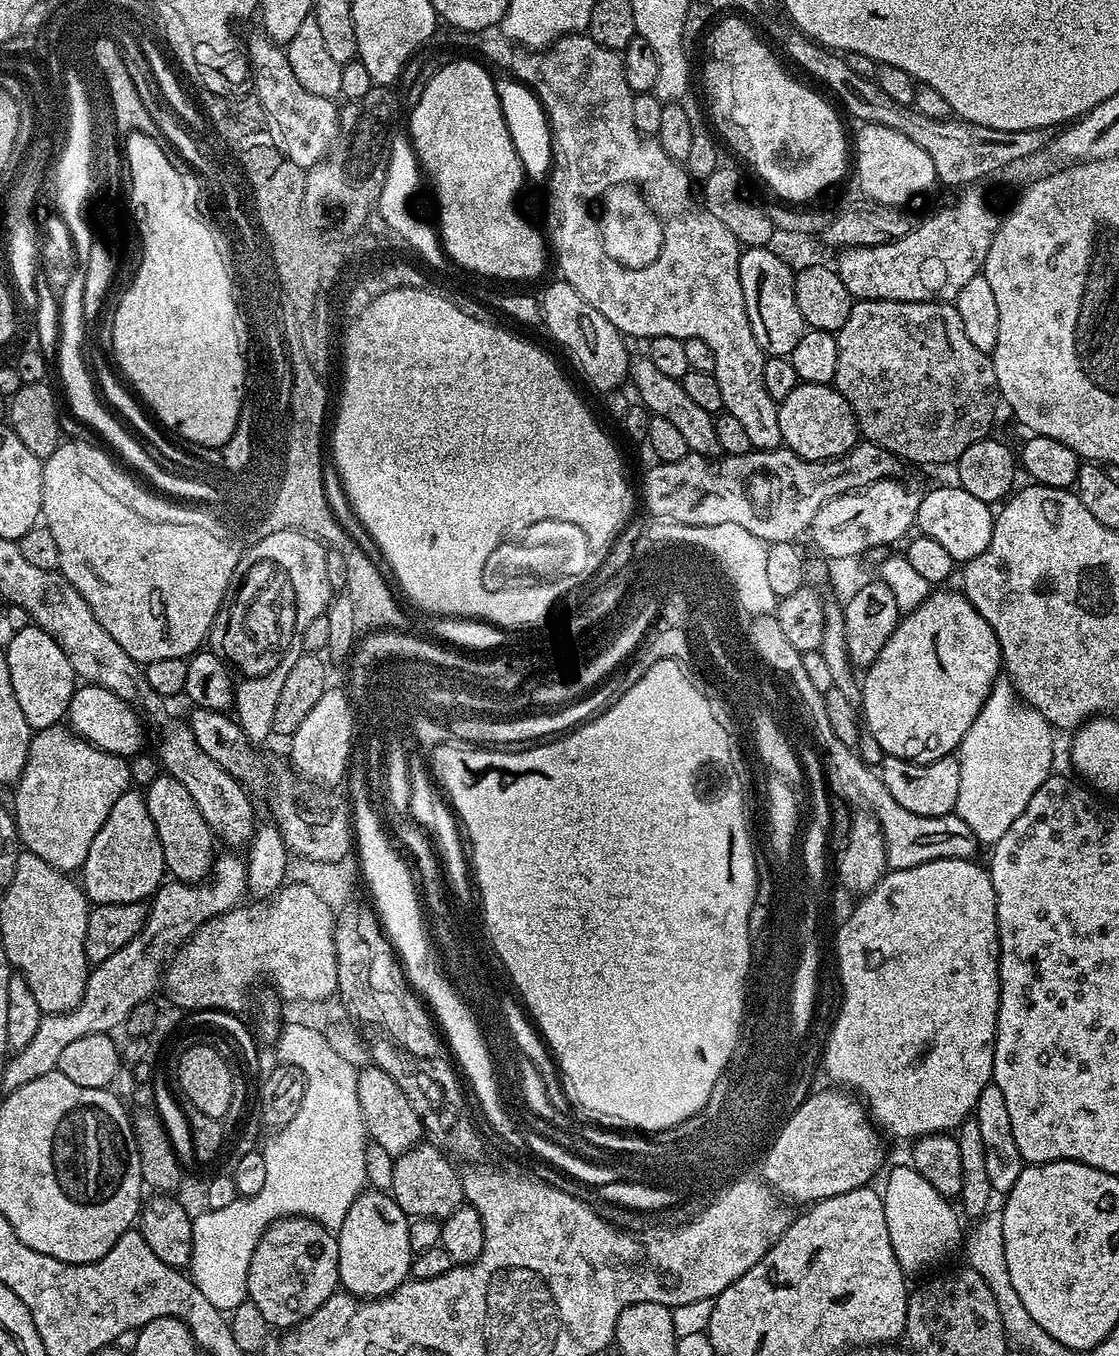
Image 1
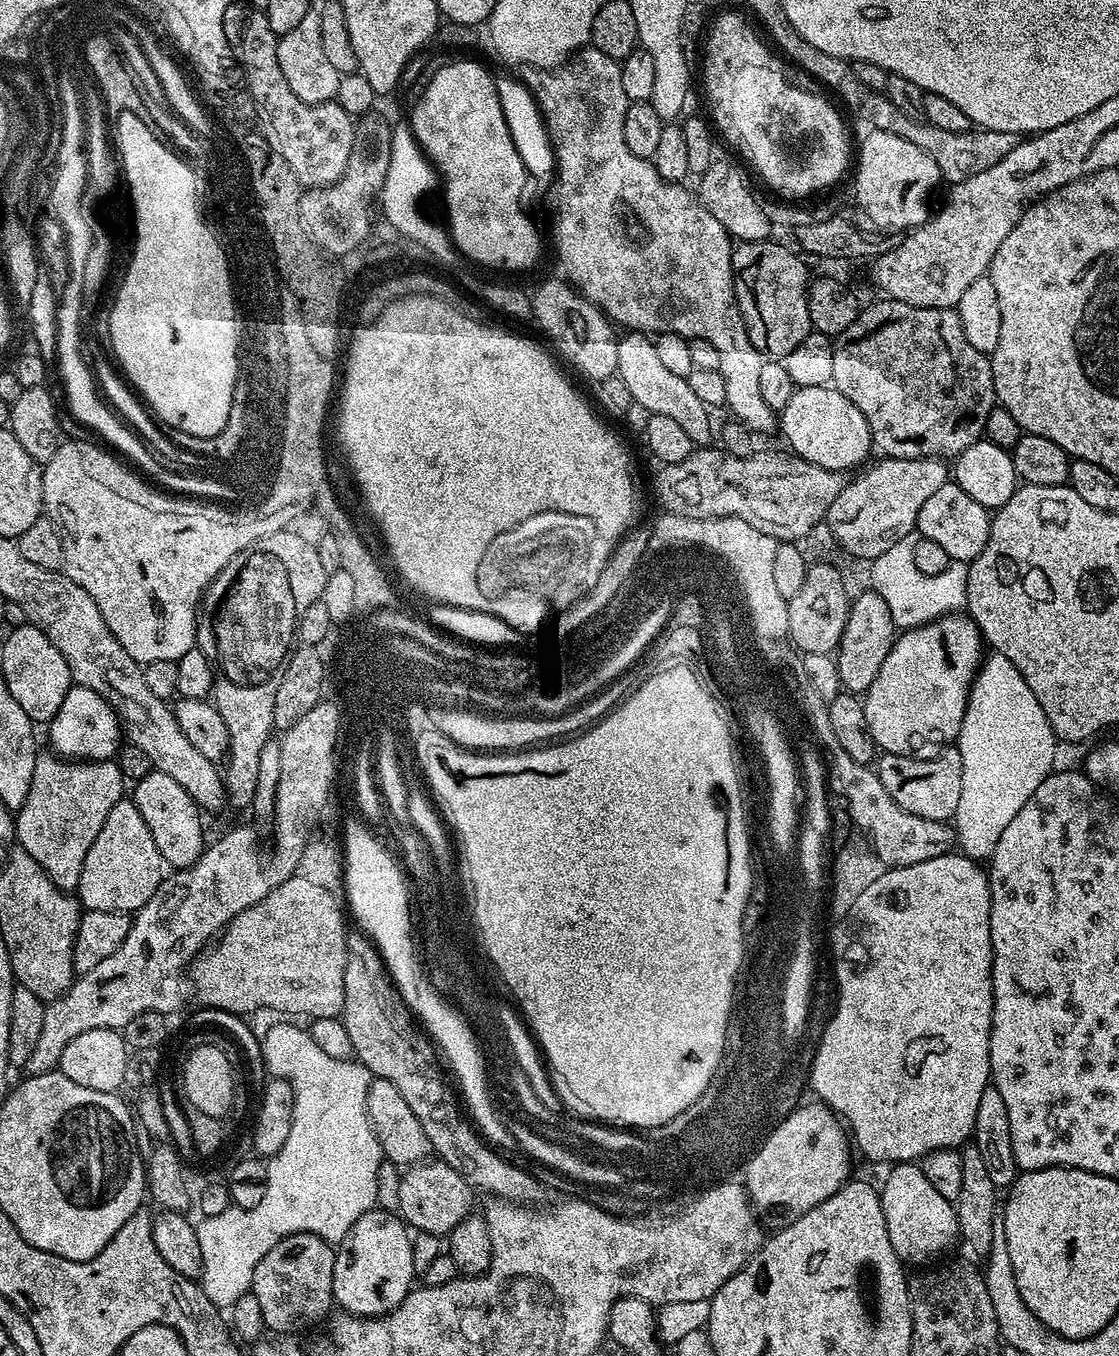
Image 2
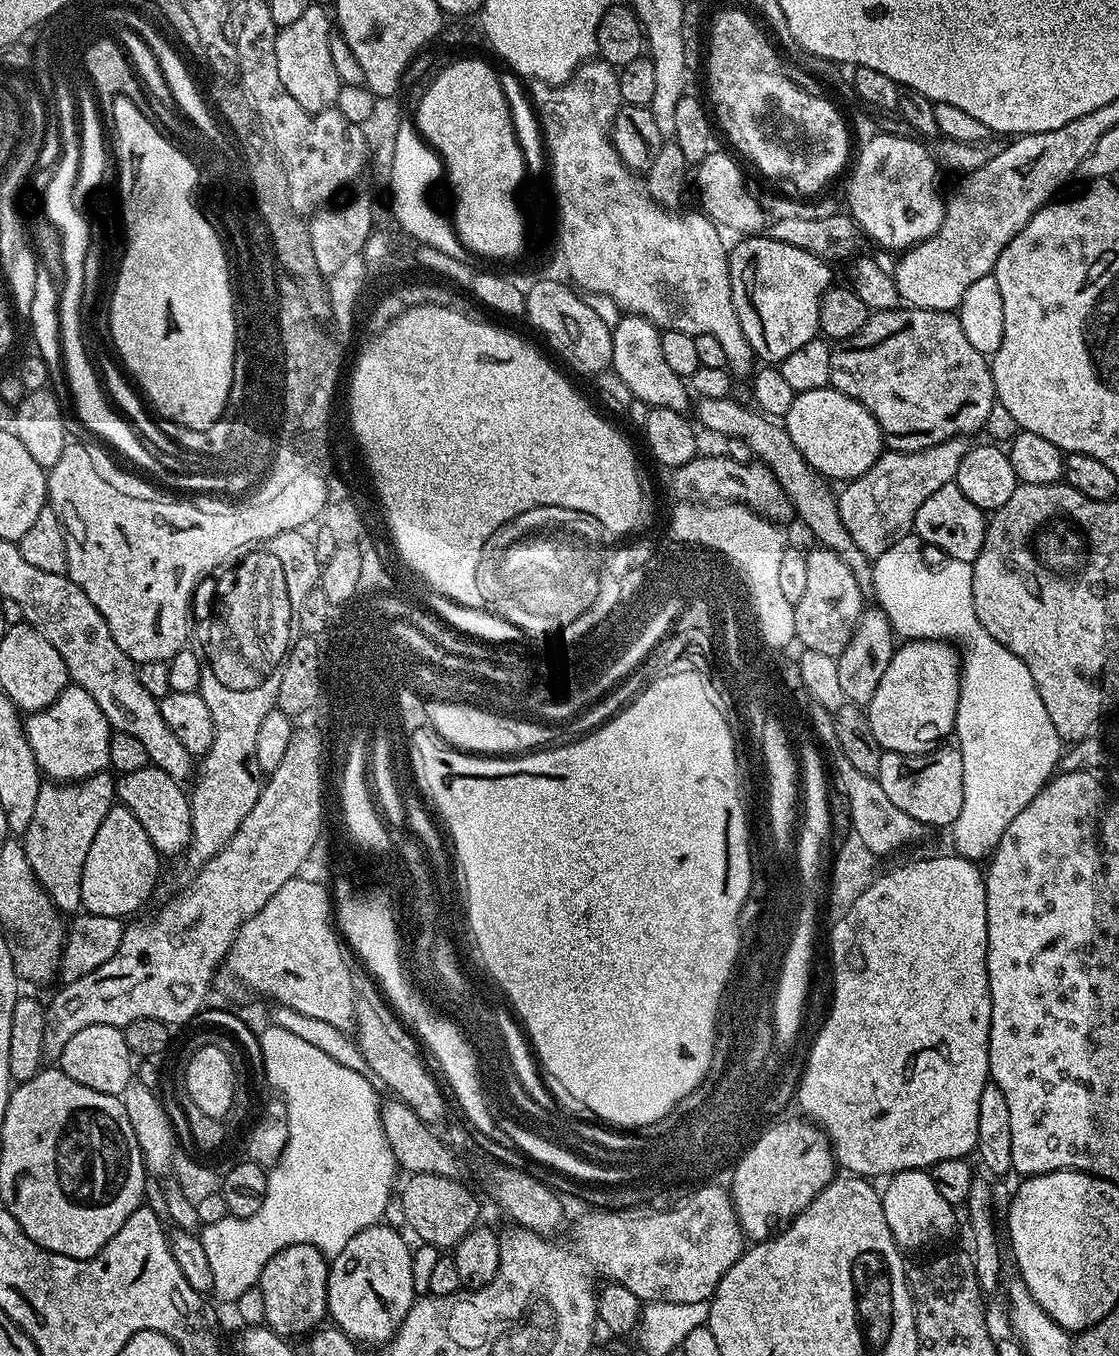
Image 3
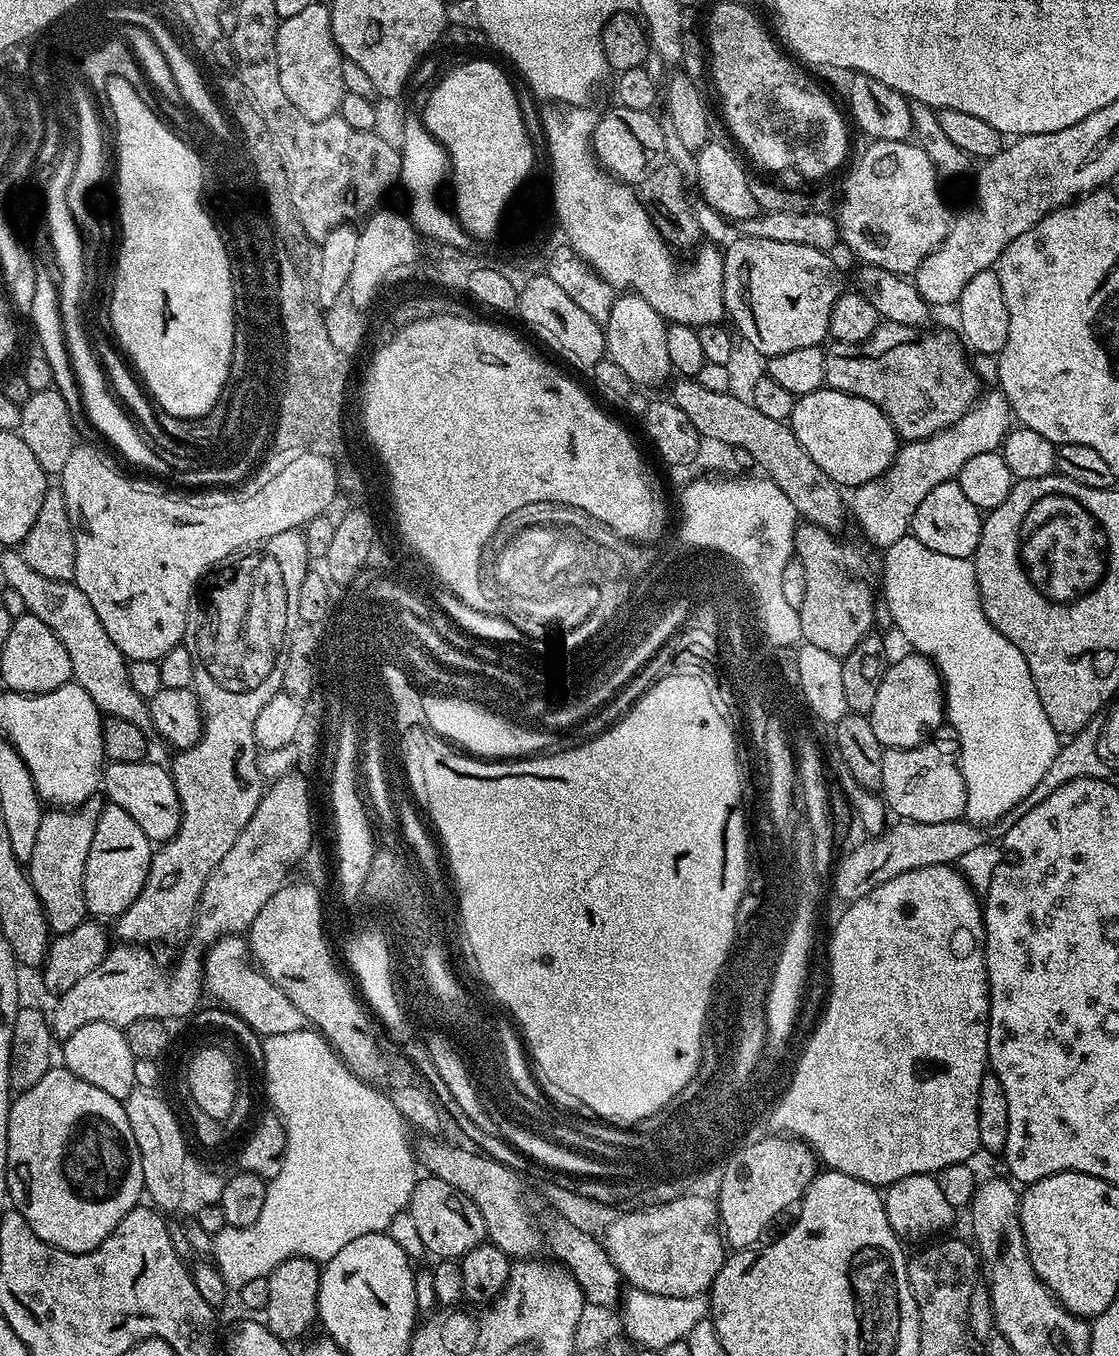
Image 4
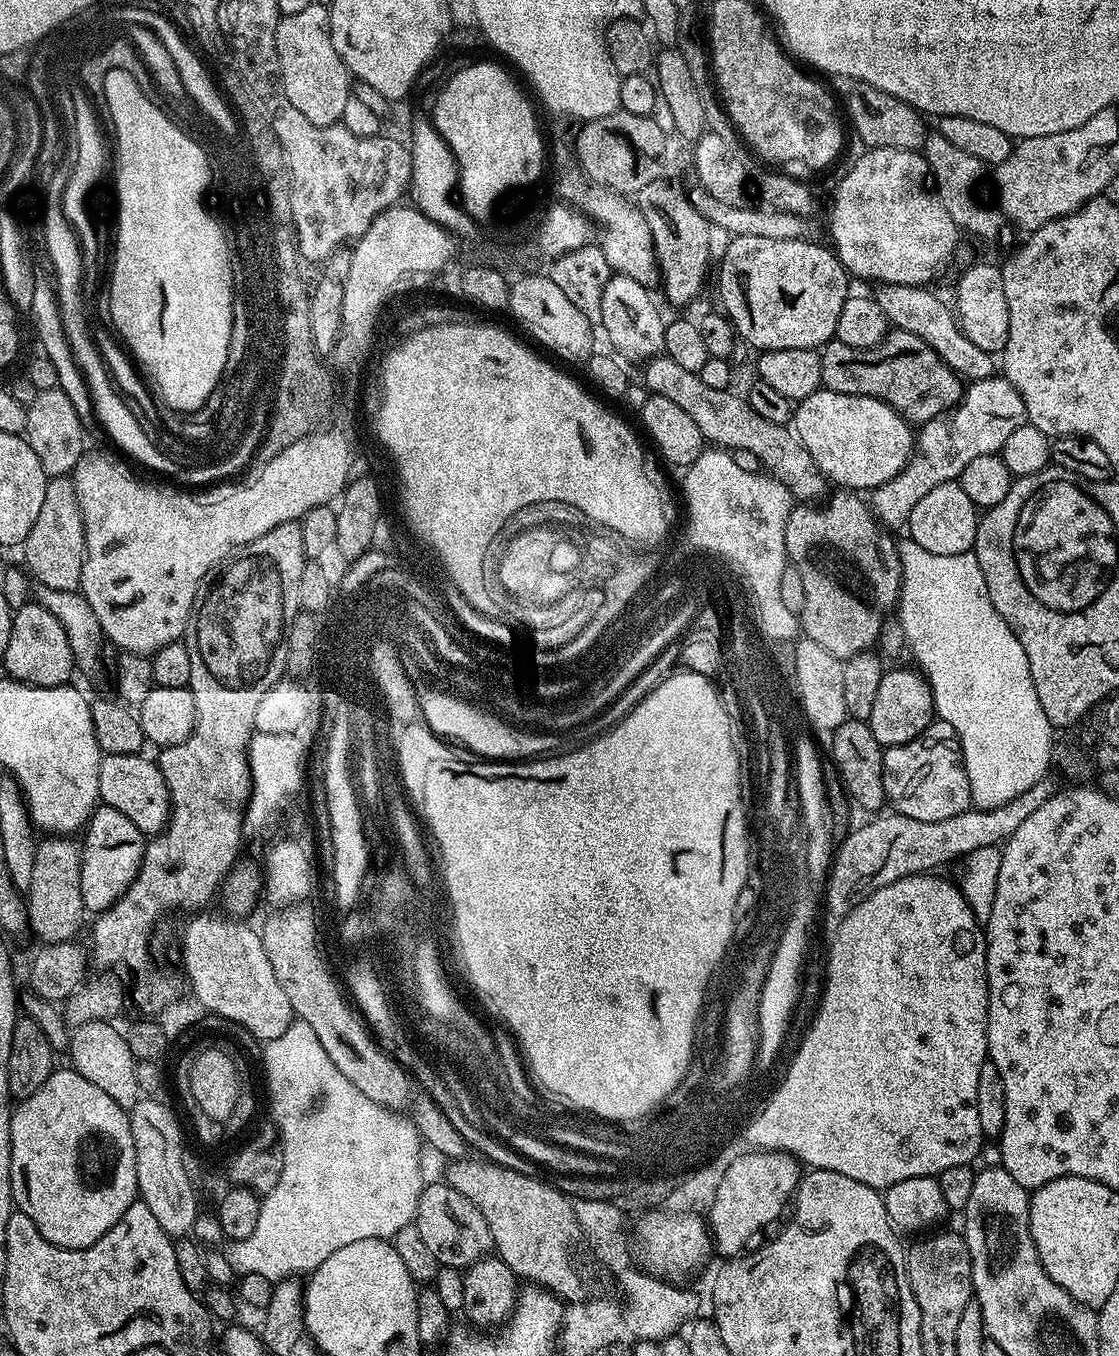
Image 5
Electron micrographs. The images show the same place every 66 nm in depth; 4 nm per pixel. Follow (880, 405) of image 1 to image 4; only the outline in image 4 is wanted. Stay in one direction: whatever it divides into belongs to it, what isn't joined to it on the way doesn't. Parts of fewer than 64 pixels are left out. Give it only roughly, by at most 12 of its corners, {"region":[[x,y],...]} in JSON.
{"region":[[885,320],[832,342],[825,385],[874,402],[904,442],[982,392],[948,332]]}

